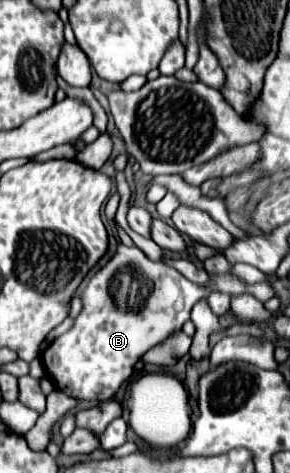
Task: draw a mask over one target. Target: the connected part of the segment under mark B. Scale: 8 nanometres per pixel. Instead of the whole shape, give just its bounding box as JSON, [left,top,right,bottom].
[40,244,274,402]

